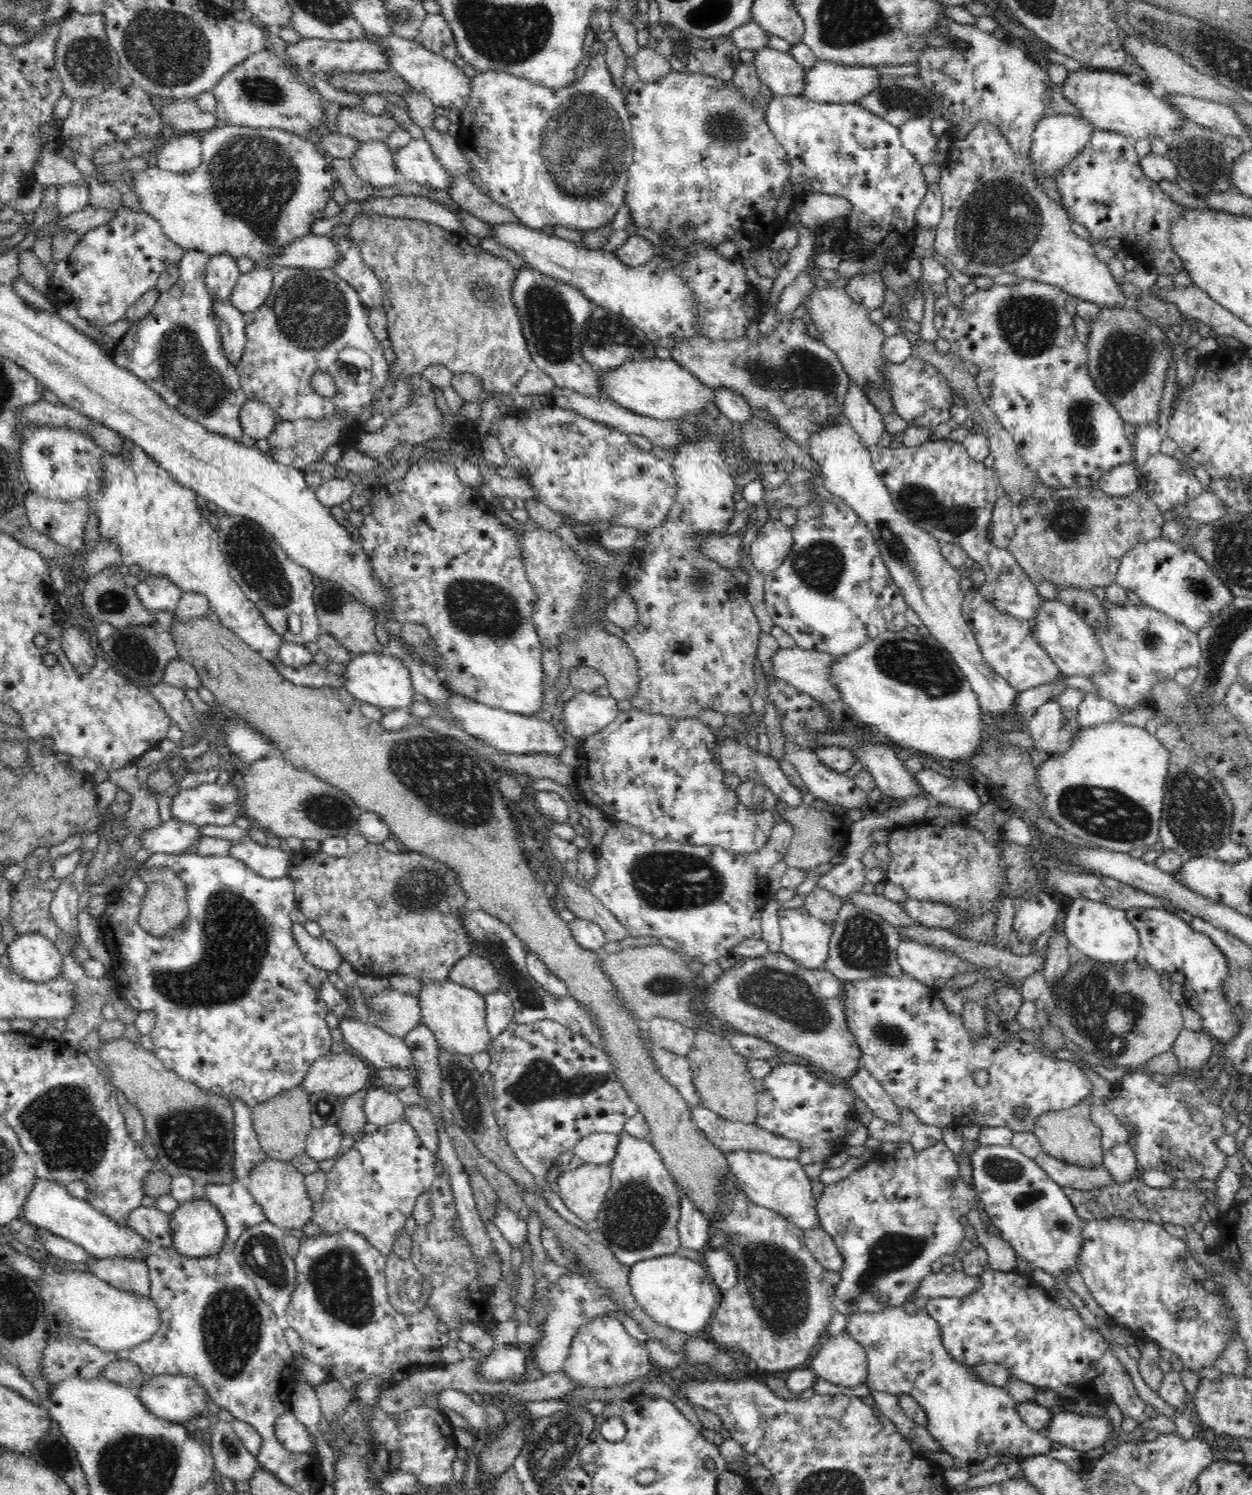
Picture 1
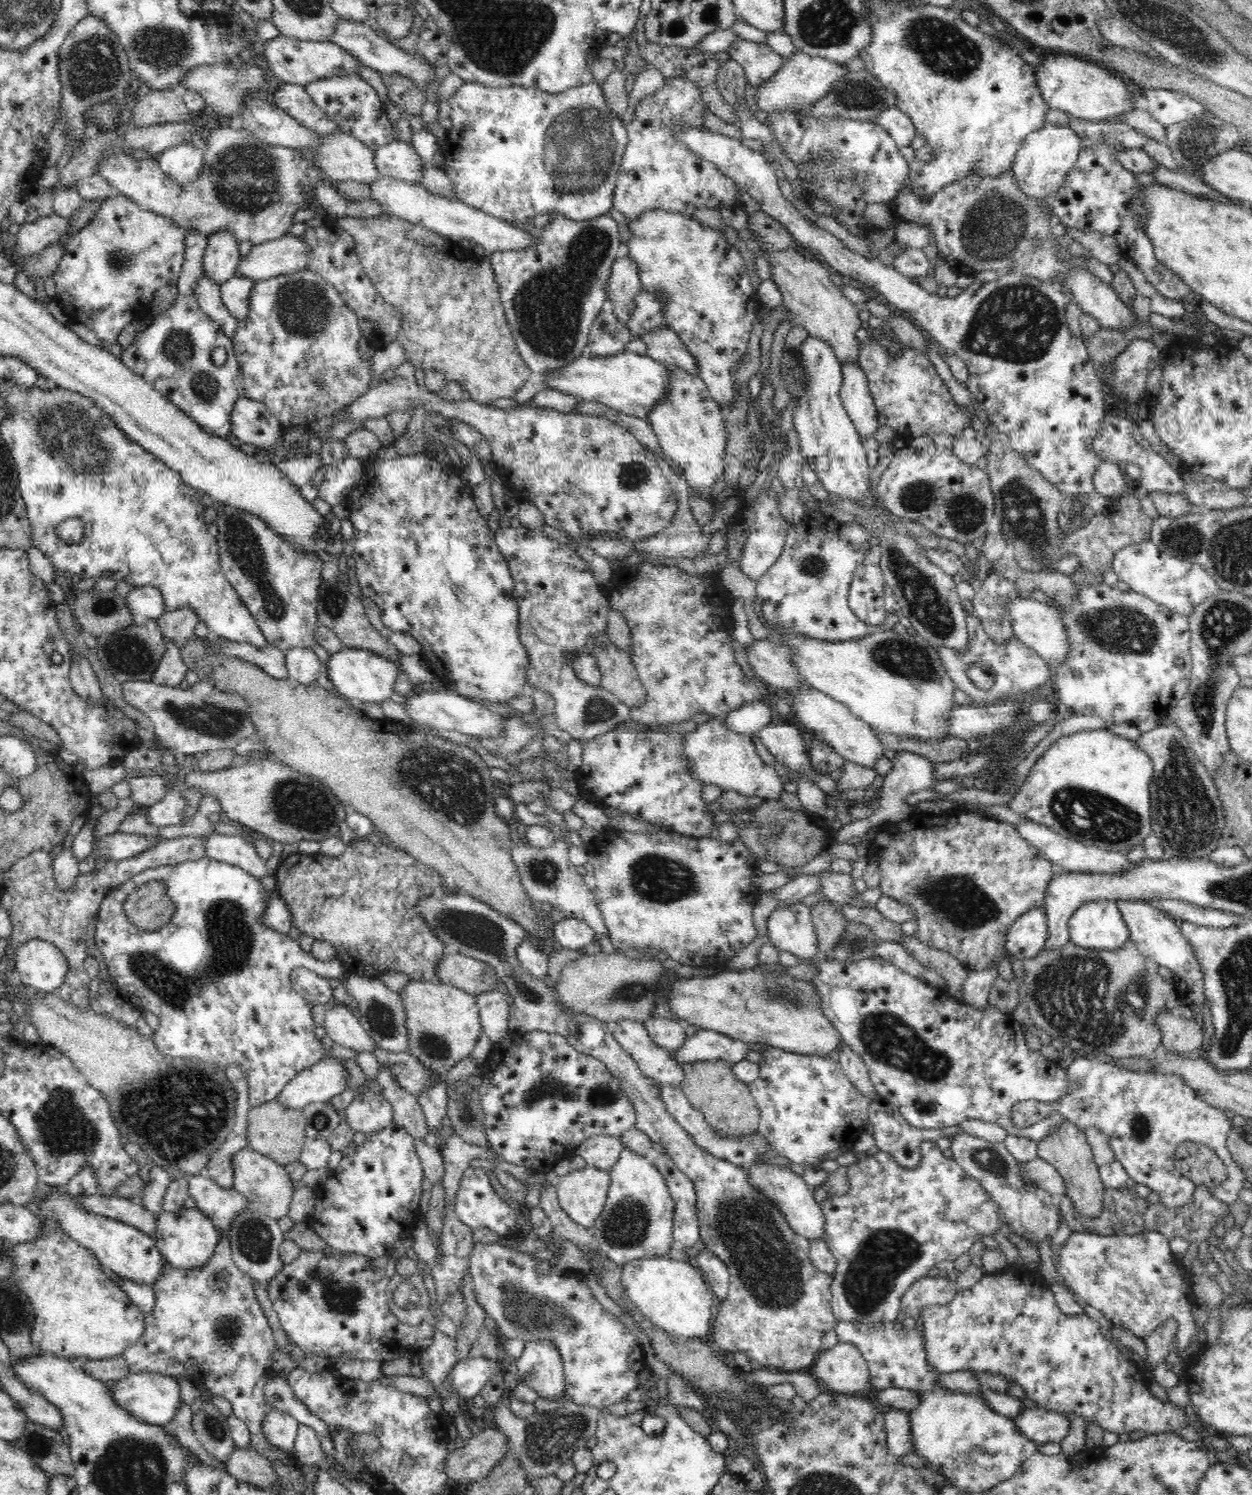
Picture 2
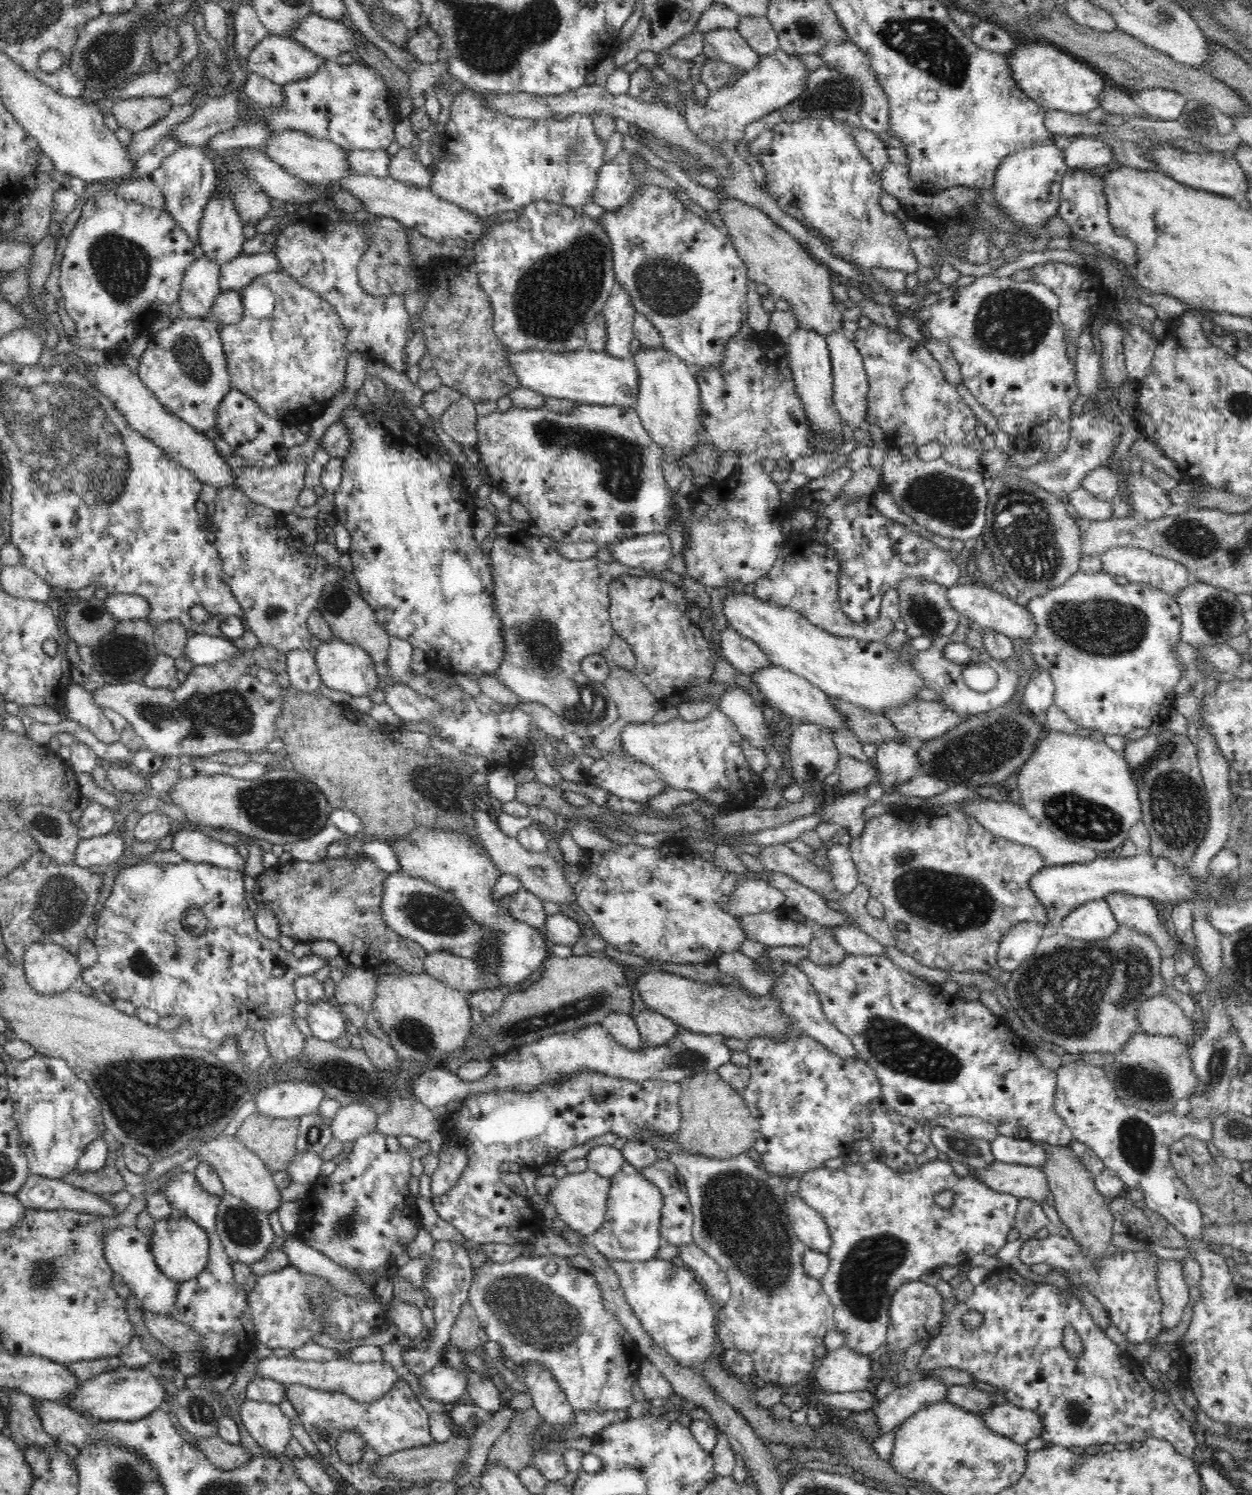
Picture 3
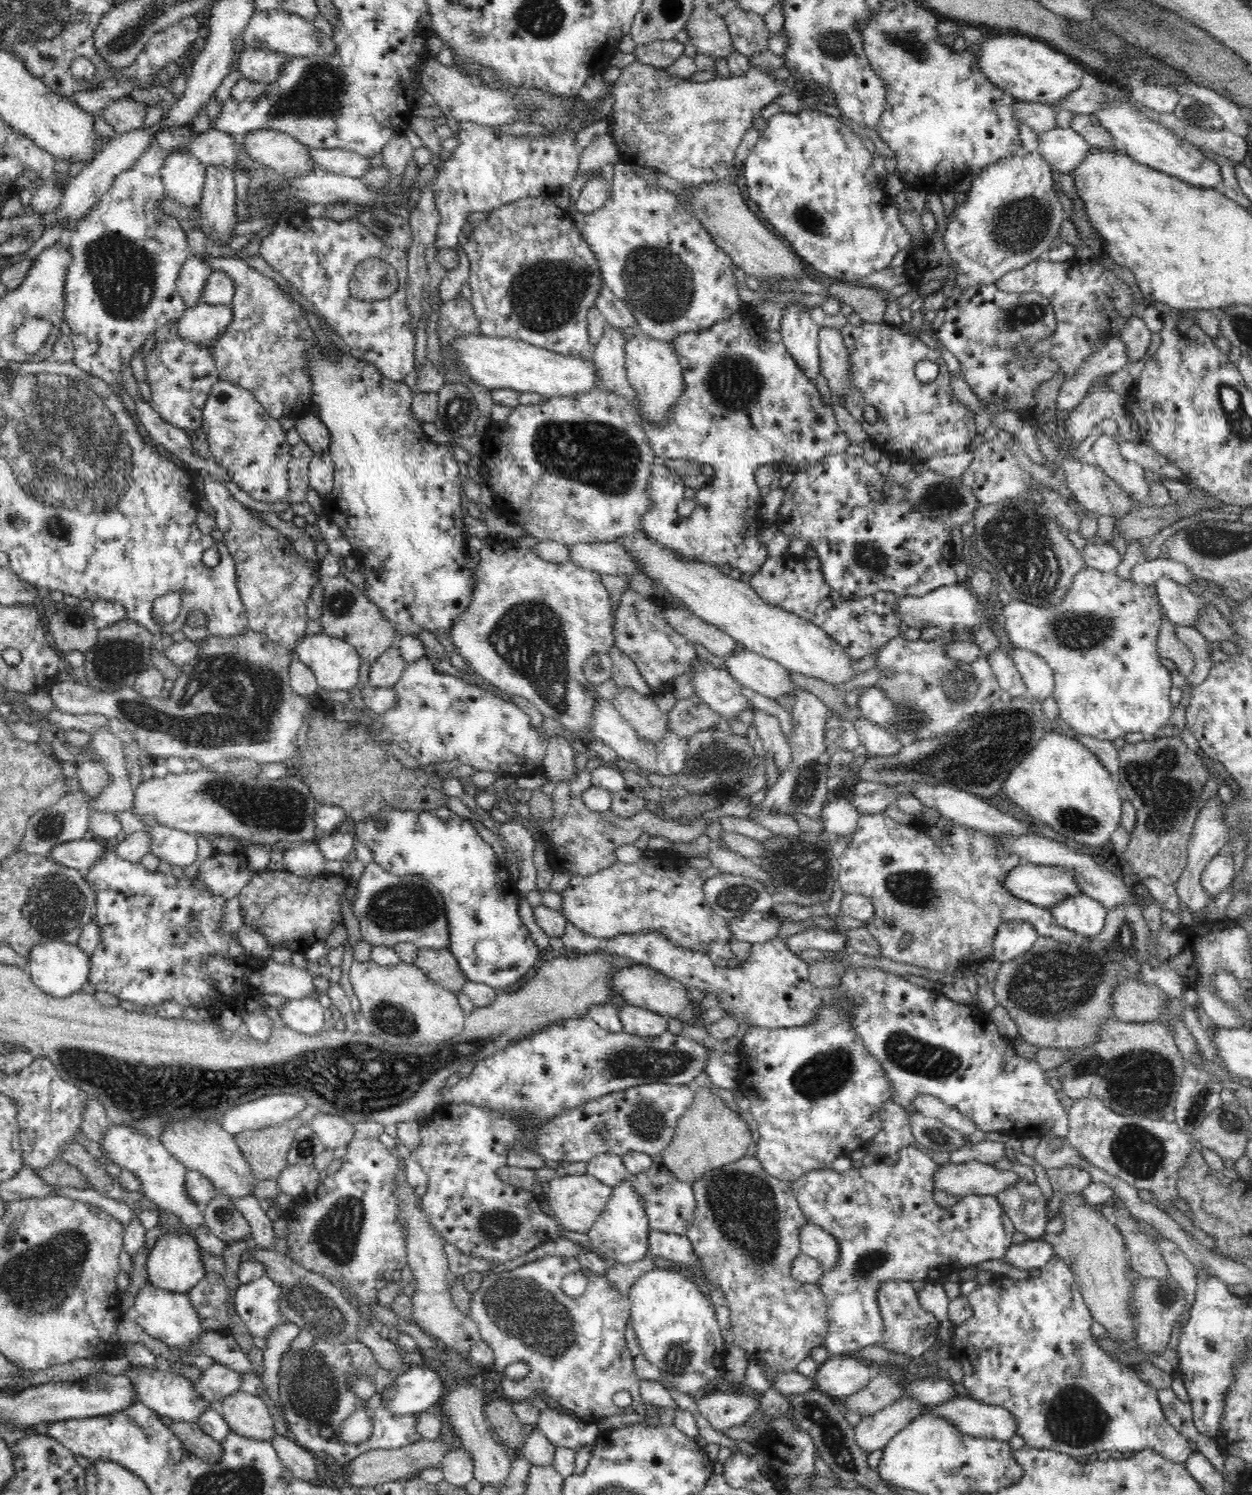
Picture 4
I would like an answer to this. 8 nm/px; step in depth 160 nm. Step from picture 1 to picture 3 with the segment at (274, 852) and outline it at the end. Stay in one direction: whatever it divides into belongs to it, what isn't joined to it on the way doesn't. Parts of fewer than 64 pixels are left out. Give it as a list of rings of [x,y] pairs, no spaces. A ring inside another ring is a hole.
[[[184,827],[180,830],[176,830],[171,848],[182,854],[184,861],[208,863],[213,864],[214,866],[220,866],[245,873],[244,867],[246,859],[236,851],[234,845],[213,840],[196,828]]]

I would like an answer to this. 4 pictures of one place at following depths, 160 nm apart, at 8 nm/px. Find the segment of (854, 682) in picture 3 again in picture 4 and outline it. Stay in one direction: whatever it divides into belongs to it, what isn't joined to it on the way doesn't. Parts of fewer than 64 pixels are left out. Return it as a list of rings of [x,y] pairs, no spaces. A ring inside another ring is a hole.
[[[640,530],[638,534],[618,537],[616,545],[624,547],[628,555],[640,565],[641,572],[646,574],[656,586],[668,590],[671,598],[678,598],[684,602],[685,608],[706,623],[721,629],[728,637],[732,637],[741,646],[749,651],[760,653],[770,660],[775,660],[792,673],[804,674],[808,677],[818,678],[831,685],[846,682],[856,675],[852,672],[852,664],[856,662],[832,637],[826,632],[798,615],[766,604],[762,597],[746,582],[734,579],[720,571],[720,568],[706,562],[686,561],[664,546],[651,542],[647,535]]]

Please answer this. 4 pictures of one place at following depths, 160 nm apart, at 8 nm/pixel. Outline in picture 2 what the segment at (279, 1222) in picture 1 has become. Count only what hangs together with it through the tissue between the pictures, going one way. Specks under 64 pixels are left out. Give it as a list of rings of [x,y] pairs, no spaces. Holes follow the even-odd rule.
[[[244,1147],[232,1155],[232,1168],[233,1187],[246,1198],[250,1208],[256,1208],[276,1220],[288,1214],[288,1206],[295,1191],[292,1189],[294,1180],[289,1177],[283,1165],[250,1147]]]

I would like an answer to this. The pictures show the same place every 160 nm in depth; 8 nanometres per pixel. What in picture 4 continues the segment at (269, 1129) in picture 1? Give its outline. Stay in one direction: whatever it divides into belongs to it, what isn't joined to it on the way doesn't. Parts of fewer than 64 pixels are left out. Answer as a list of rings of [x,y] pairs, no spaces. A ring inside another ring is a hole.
[[[298,1117],[260,1130],[246,1130],[235,1135],[254,1178],[277,1179],[286,1168],[287,1156],[296,1131],[304,1124]]]

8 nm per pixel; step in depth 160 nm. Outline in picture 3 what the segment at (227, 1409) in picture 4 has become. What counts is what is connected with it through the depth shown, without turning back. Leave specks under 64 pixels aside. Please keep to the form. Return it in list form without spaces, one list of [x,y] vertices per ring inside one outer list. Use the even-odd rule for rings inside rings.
[[[246,1398],[239,1406],[239,1416],[244,1428],[261,1447],[284,1456],[292,1438],[291,1422],[277,1404]]]

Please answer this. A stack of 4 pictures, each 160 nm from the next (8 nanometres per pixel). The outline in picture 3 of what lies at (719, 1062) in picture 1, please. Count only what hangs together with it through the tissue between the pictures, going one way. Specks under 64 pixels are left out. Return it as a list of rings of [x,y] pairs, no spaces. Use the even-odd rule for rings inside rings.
[[[715,1071],[694,1074],[679,1082],[682,1089],[681,1125],[677,1146],[684,1154],[702,1154],[706,1158],[731,1159],[747,1153],[759,1137],[759,1122],[753,1118],[742,1093],[726,1084]]]

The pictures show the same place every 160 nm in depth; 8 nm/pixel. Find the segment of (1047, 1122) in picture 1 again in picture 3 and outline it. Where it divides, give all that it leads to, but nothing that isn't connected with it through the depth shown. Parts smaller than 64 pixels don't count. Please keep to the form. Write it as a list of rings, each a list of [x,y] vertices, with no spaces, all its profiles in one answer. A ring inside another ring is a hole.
[[[1036,1142],[1046,1149],[1046,1164],[1043,1166],[1052,1194],[1055,1196],[1055,1209],[1060,1220],[1068,1226],[1070,1236],[1085,1252],[1089,1260],[1110,1256],[1116,1248],[1111,1244],[1114,1236],[1114,1215],[1109,1209],[1109,1200],[1096,1190],[1094,1177],[1077,1159],[1071,1145],[1052,1146],[1048,1142]]]

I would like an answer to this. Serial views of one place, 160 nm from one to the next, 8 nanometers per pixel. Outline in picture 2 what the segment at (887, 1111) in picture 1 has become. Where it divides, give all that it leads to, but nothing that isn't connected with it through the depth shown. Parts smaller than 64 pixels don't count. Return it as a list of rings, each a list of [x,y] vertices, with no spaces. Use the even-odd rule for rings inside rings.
[[[842,1042],[835,1058],[841,1064],[844,1074],[850,1078],[850,1081],[856,1085],[860,1092],[867,1096],[867,1098],[870,1098],[871,1102],[880,1101],[880,1096],[876,1093],[868,1073],[868,1067],[858,1053]]]

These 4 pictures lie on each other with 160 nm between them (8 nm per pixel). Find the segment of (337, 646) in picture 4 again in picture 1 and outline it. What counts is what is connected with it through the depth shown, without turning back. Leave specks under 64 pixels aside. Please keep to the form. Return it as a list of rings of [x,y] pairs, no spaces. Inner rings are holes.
[[[362,653],[350,656],[345,663],[345,689],[359,701],[368,702],[372,706],[385,708],[408,709],[414,702],[414,687],[410,680],[408,667],[394,656],[383,653]]]

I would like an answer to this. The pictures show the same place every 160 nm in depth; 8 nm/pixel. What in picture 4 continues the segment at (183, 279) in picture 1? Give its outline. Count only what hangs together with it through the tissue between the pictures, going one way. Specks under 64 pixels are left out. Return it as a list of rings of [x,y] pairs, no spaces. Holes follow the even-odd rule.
[[[186,152],[170,153],[162,164],[165,195],[182,205],[196,207],[203,197],[207,166]],[[181,336],[155,344],[145,360],[146,381],[150,385],[151,407],[166,421],[193,433],[202,422],[202,411],[210,389],[220,379],[211,344],[186,342]]]

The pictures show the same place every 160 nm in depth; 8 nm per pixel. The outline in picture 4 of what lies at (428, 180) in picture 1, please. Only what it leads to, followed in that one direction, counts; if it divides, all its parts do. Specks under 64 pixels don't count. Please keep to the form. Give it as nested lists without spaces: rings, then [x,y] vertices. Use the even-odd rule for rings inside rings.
[[[311,148],[309,156],[317,166],[334,174],[350,176],[352,178],[361,178],[361,176],[370,169],[368,159],[360,154],[343,149],[314,149]]]

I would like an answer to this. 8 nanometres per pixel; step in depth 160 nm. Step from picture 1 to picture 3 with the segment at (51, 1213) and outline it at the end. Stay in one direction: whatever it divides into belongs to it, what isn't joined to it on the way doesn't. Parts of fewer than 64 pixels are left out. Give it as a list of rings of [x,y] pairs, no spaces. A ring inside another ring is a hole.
[[[134,1225],[110,1230],[105,1237],[104,1257],[114,1273],[121,1274],[122,1280],[133,1291],[143,1310],[168,1317],[174,1306],[178,1283],[170,1280],[158,1266],[151,1251],[151,1237],[142,1233]]]

